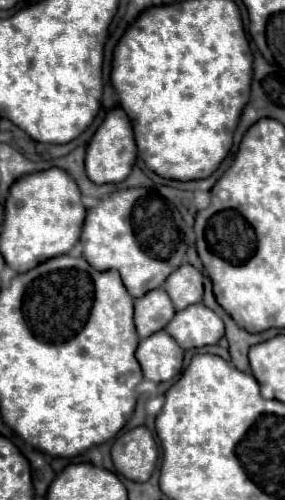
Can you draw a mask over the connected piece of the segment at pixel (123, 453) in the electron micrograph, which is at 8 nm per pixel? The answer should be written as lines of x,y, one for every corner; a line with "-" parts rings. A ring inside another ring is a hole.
145,426
119,436
111,446
115,471
133,482
147,482
157,462
157,442

